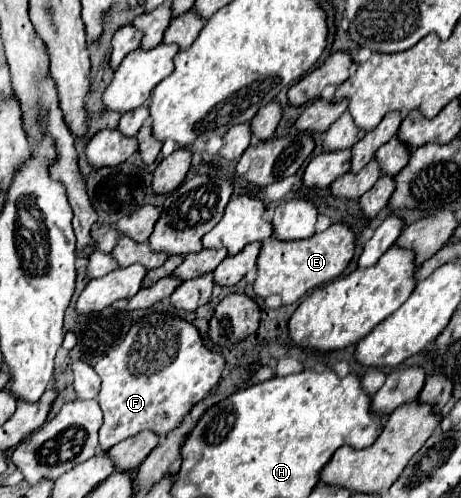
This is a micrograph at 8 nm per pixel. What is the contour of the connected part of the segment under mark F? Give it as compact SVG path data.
M145 315L129 329L119 345L95 365L95 373L101 377L99 405L105 413L99 429L99 449L107 451L111 445L143 429L165 437L171 429L177 429L191 407L203 401L219 383L223 367L223 357L203 345L199 331L191 323L173 315Z

